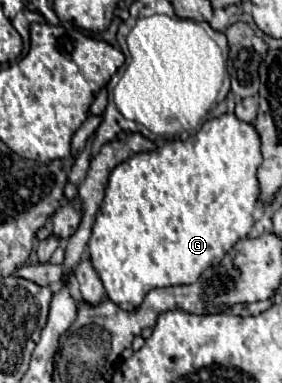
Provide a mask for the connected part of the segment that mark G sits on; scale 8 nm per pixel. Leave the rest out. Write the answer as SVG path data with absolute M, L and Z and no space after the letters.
M225 113L221 117L211 117L203 123L203 127L191 135L189 139L171 139L167 141L161 149L157 147L155 151L149 153L137 153L131 159L123 161L121 165L117 165L109 177L107 189L105 189L105 199L97 211L97 219L93 225L93 235L89 239L89 257L93 267L97 269L103 287L107 291L107 297L119 305L125 311L133 311L141 305L143 297L147 295L147 291L155 289L155 287L169 287L169 285L189 285L195 283L199 279L199 275L213 263L217 263L239 239L243 239L251 227L253 227L253 211L255 211L255 203L259 199L259 181L255 177L259 165L261 165L261 139L259 139L259 131L255 131L255 127L251 123L245 123L241 119L237 119L235 113Z

